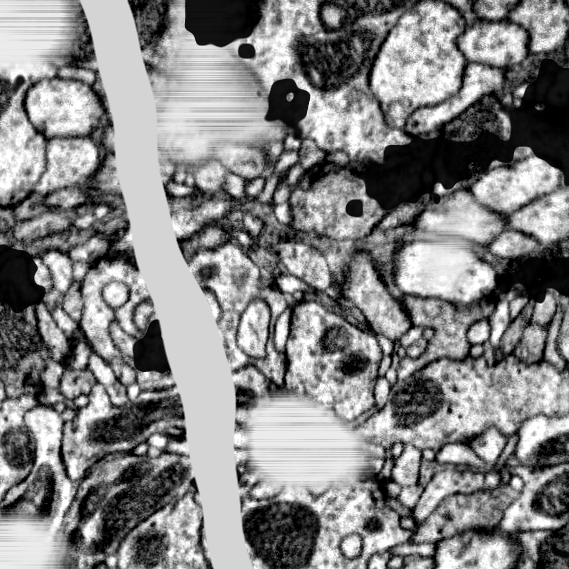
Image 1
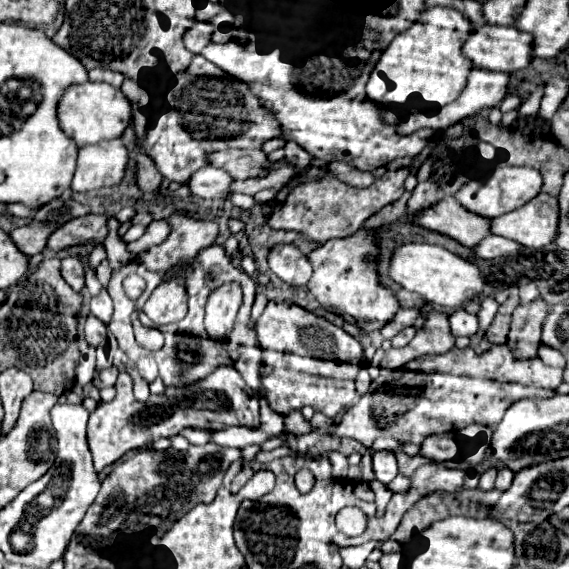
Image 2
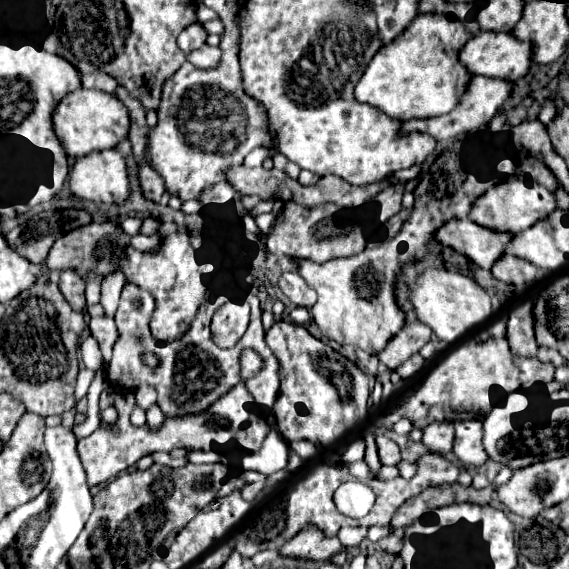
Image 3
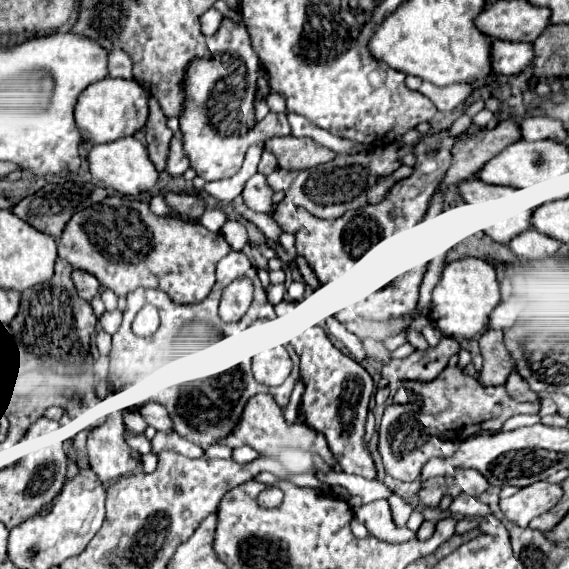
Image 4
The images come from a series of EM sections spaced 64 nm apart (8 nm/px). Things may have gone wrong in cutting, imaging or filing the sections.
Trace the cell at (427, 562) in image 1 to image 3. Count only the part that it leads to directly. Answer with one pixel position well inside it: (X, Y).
(392, 545)

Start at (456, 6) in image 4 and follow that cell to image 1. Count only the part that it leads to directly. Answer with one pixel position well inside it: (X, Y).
(421, 61)

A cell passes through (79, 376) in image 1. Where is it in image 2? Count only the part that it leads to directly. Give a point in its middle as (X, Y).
(108, 378)

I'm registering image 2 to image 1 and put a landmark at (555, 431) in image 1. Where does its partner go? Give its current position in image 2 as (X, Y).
(544, 420)

